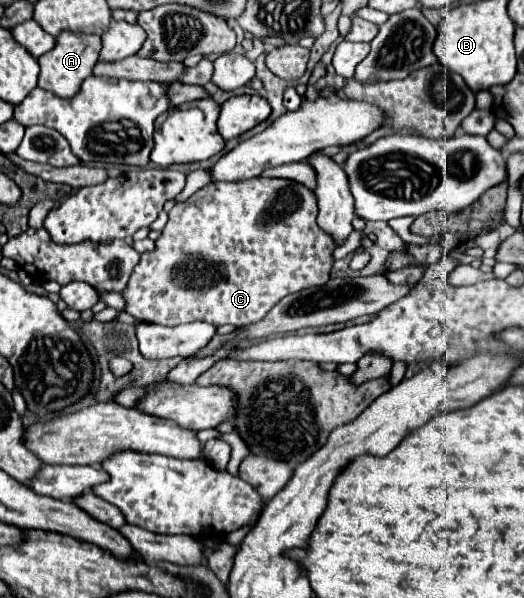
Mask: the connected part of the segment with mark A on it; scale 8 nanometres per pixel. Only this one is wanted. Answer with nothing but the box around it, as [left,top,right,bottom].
[39,30,101,98]

